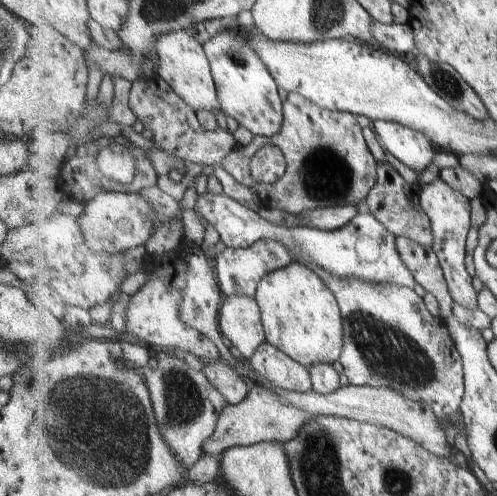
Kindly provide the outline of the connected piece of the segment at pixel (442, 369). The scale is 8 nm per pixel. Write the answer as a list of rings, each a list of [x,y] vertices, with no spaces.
[[[290,250],[294,261],[305,264],[323,277],[333,290],[342,310],[346,343],[340,358],[343,373],[351,385],[371,385],[399,390],[411,400],[429,404],[443,428],[454,424],[459,427],[456,450],[471,461],[468,435],[460,408],[466,395],[466,380],[461,353],[458,351],[446,323],[433,316],[424,297],[413,288],[395,282],[367,282],[365,278],[343,278],[323,270],[316,258],[309,258],[297,250]]]

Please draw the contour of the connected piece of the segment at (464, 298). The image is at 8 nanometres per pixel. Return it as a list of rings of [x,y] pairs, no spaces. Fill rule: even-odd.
[[[439,179],[431,184],[426,184],[420,190],[420,203],[432,219],[433,247],[438,253],[451,296],[457,304],[469,310],[475,310],[478,308],[478,293],[473,284],[475,278],[467,270],[467,260],[465,260],[467,258],[465,256],[467,254],[467,236],[470,235],[469,228],[471,228],[471,202],[469,201],[470,199],[458,189]]]

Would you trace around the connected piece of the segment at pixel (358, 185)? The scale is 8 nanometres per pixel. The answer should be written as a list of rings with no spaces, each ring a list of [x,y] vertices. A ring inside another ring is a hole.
[[[299,92],[287,94],[284,101],[284,121],[281,132],[270,137],[256,135],[248,145],[237,146],[233,149],[225,157],[221,166],[225,167],[227,172],[230,172],[241,184],[255,190],[262,205],[281,209],[294,215],[301,215],[307,210],[316,208],[362,205],[371,189],[378,183],[378,163],[375,161],[375,156],[371,154],[371,150],[367,148],[367,142],[363,138],[363,127],[359,126],[354,114],[327,110]],[[267,145],[278,146],[287,161],[286,173],[273,184],[257,182],[250,173],[250,162],[255,158],[255,153]]]

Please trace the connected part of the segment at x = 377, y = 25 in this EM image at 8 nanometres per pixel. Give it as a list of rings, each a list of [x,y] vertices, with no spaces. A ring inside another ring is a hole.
[[[373,19],[371,30],[373,30],[373,36],[377,40],[377,45],[383,49],[399,54],[417,53],[415,32],[409,22],[403,25],[385,24]]]

